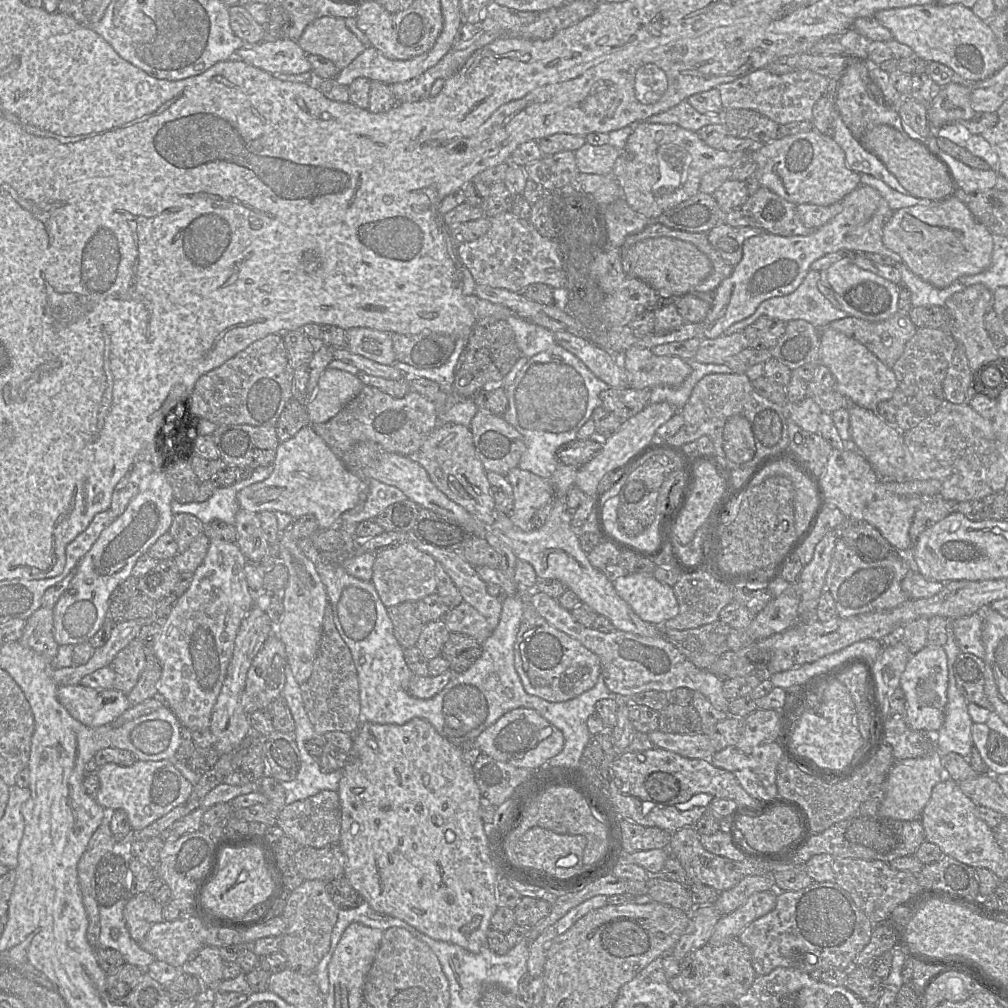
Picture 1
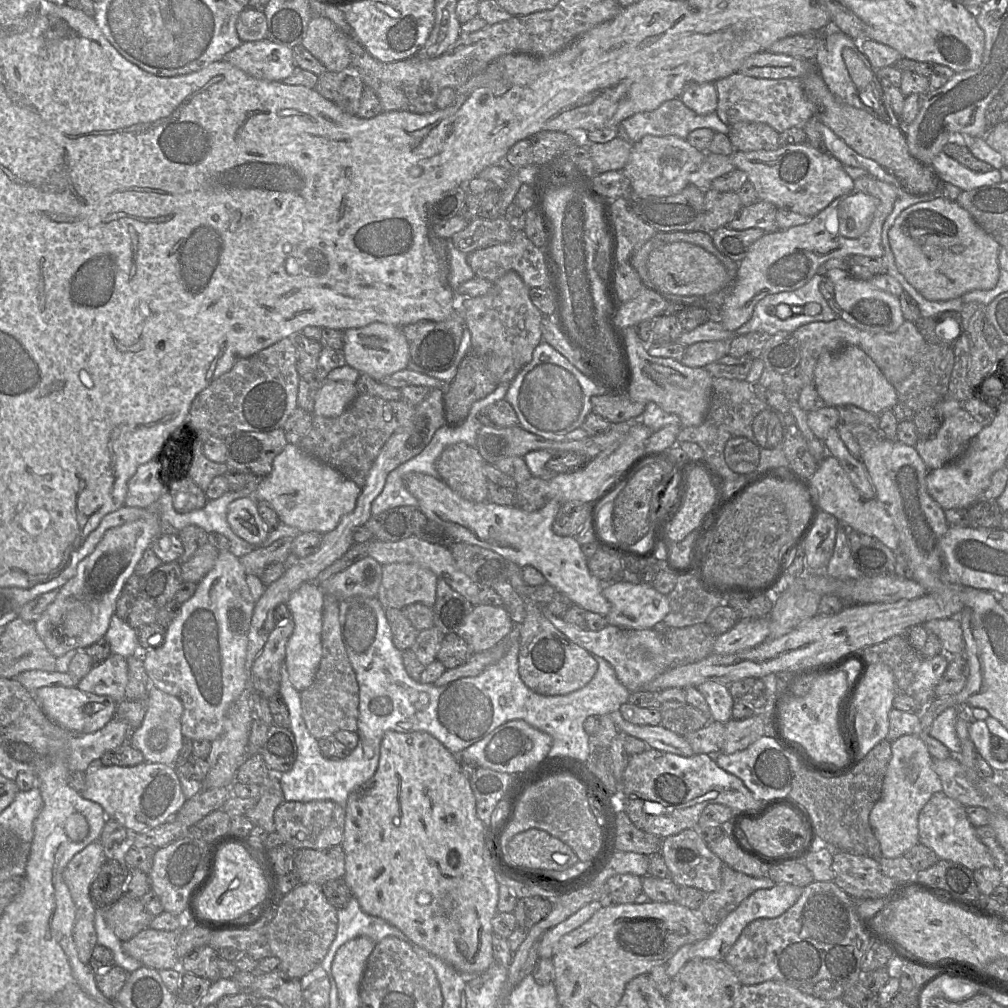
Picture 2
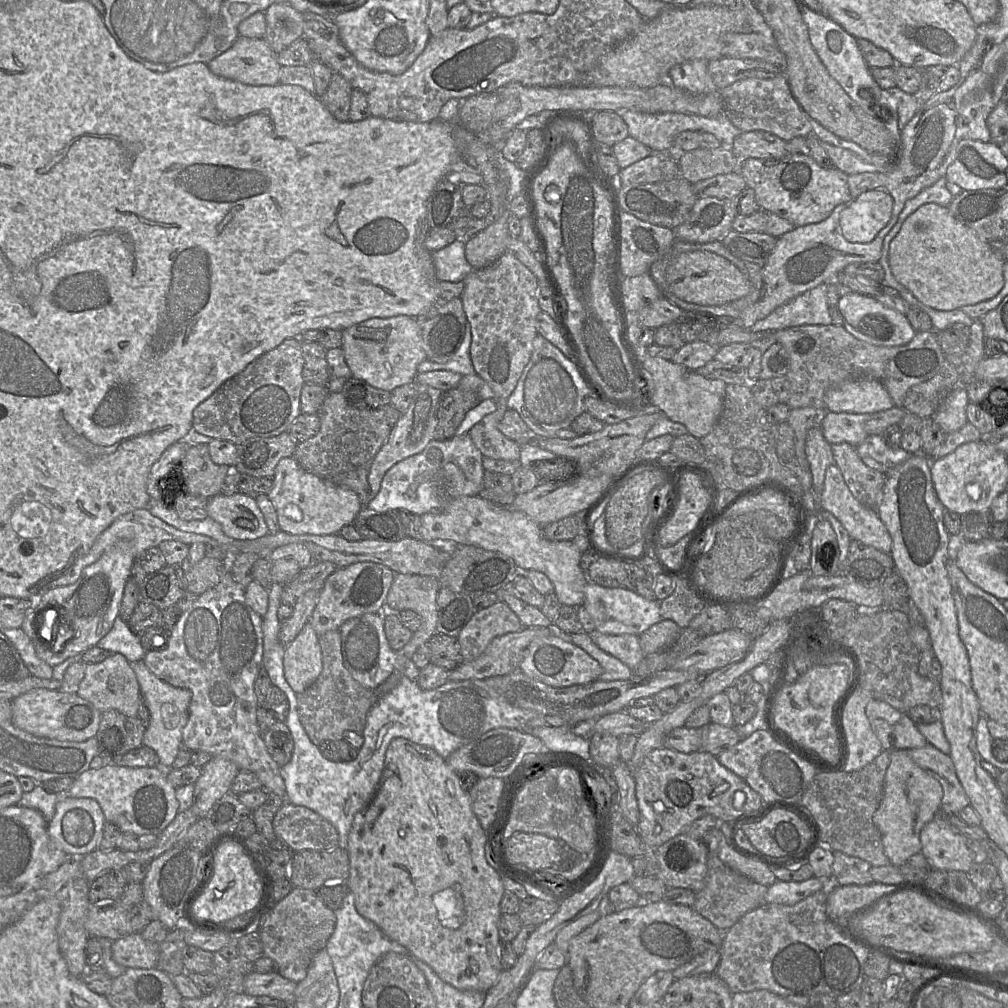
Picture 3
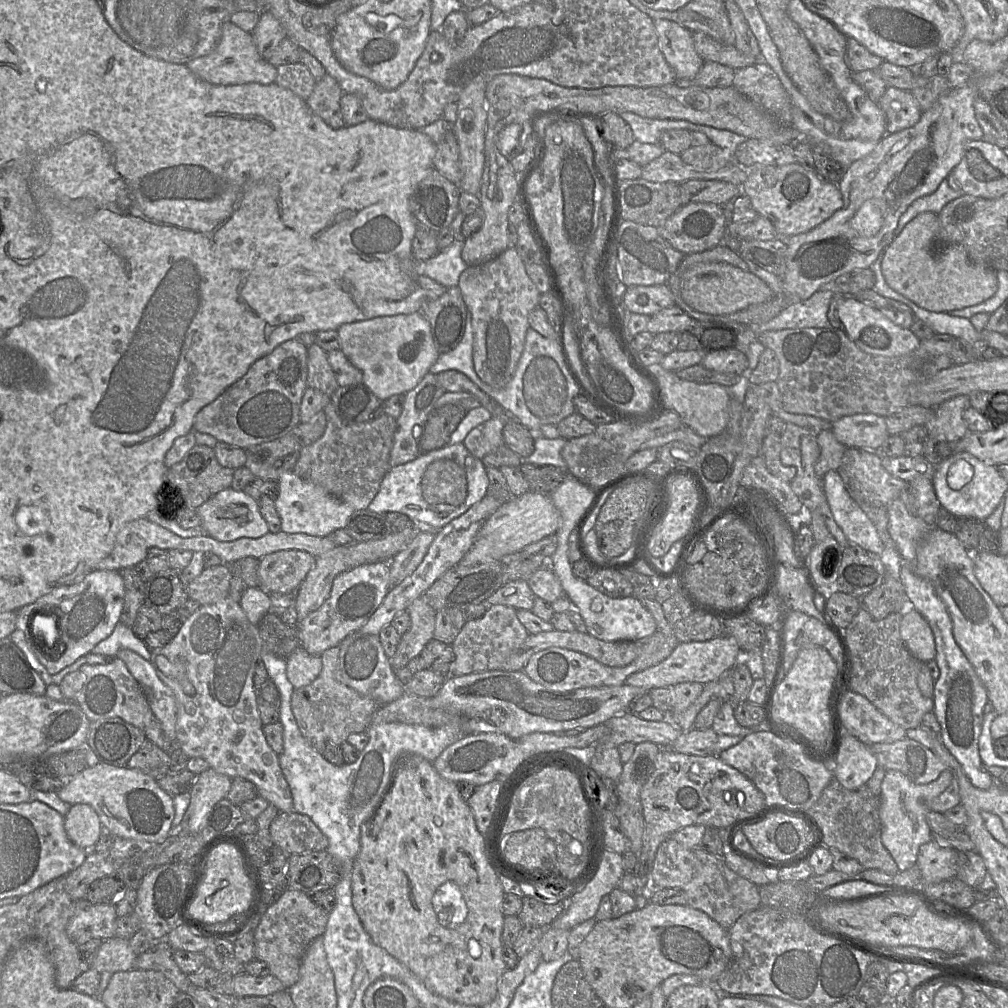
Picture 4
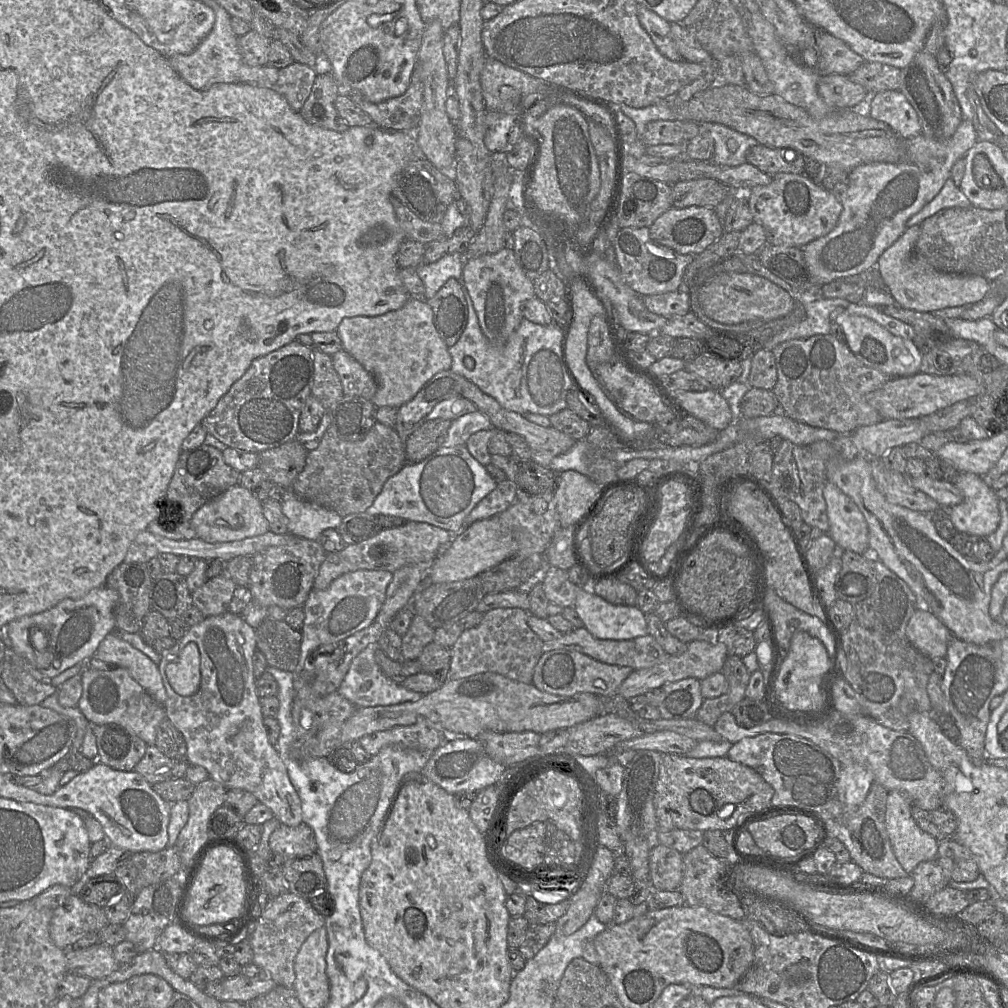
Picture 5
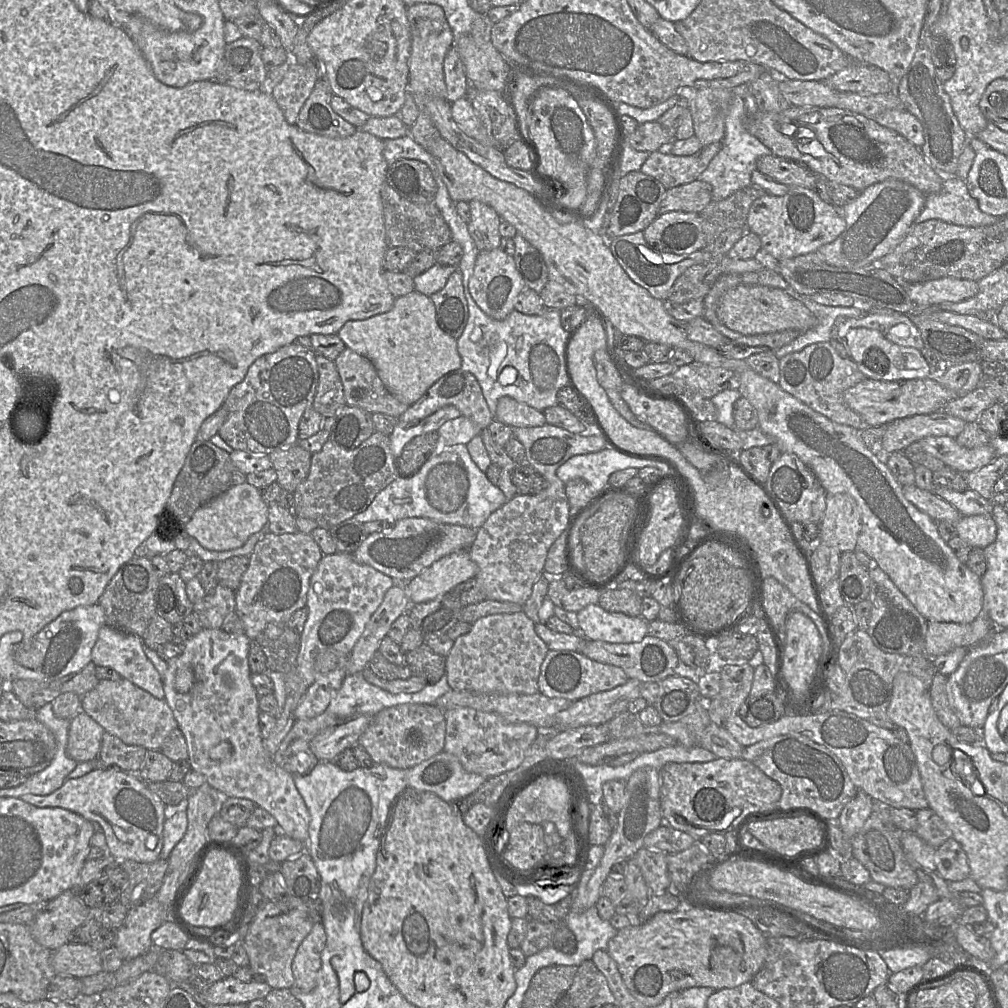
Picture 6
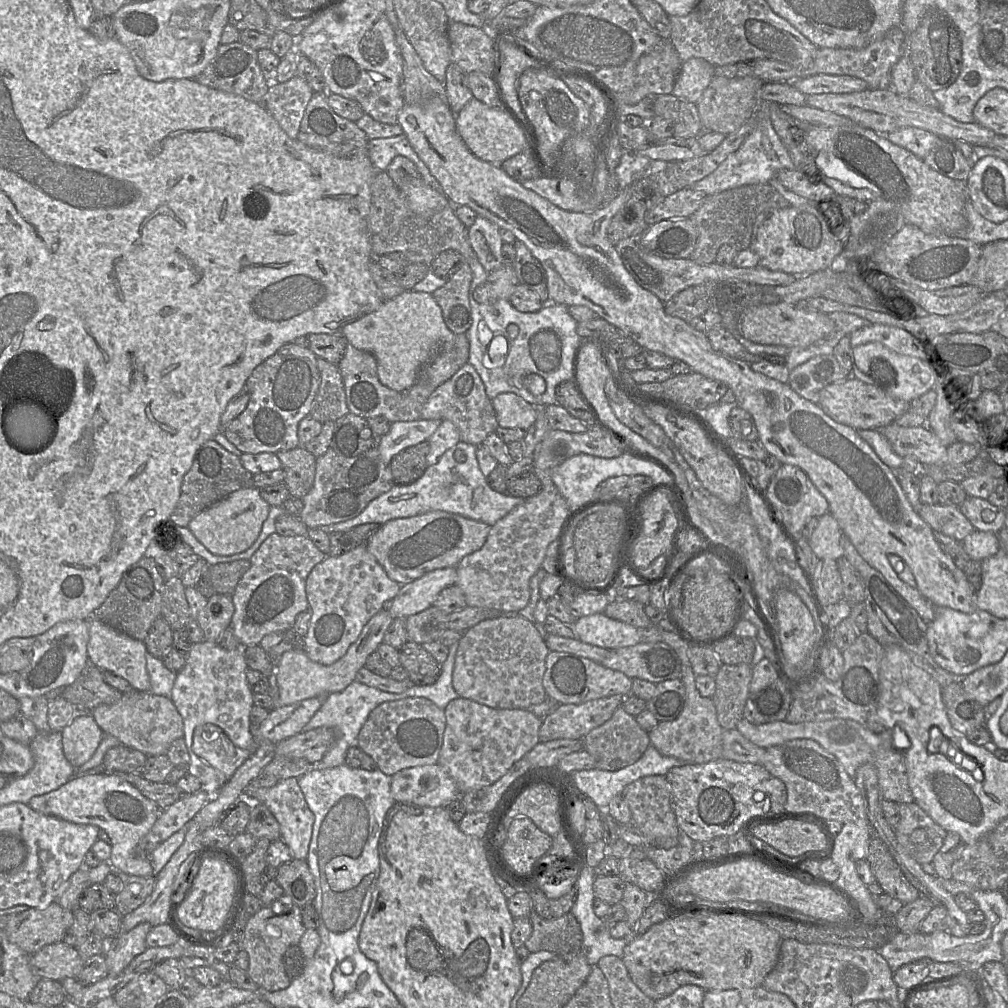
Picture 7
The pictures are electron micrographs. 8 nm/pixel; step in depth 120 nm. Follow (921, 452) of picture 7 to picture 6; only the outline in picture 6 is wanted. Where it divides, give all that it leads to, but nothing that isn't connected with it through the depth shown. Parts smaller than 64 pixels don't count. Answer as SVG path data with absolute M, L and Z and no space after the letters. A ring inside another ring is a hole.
M928 436L921 439L919 443L924 452L962 474L978 470L996 458L996 453L989 444L966 448L949 436Z

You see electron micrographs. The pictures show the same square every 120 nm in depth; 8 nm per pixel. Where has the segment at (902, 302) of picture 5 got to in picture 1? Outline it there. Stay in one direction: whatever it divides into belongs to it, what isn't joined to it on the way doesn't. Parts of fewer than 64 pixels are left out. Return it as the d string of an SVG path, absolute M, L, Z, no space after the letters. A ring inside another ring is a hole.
M953 195L893 211L883 227L882 240L888 249L901 256L913 273L937 288L987 269L994 246L989 229L976 219L967 204Z

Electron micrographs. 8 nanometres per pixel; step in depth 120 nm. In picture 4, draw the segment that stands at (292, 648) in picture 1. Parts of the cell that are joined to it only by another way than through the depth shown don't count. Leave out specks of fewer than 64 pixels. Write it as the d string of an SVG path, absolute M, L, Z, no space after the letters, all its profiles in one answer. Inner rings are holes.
M302 646L297 647L286 659L287 678L295 689L311 684L321 670L321 656L308 653Z

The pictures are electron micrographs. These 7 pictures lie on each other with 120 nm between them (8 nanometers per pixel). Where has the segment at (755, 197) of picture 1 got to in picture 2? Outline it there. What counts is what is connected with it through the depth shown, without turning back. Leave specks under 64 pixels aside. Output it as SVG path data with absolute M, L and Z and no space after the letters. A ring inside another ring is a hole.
M758 200L753 205L742 207L727 227L736 231L759 228L765 233L774 233L779 231L776 222L777 211L778 208L773 204Z

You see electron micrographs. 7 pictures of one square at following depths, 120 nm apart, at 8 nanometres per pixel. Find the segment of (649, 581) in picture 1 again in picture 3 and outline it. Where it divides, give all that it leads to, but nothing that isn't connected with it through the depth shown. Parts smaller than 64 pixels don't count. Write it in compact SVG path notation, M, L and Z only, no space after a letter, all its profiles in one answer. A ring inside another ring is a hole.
M588 582L584 588L583 607L592 617L595 629L603 634L640 636L652 625L661 622L660 602L647 600L627 588L606 588Z

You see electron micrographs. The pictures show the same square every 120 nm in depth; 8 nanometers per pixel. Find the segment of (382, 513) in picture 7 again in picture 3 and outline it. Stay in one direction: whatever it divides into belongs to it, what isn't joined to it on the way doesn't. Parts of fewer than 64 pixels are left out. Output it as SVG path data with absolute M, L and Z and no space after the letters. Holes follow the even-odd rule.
M469 434L444 441L432 439L421 453L393 465L385 473L377 495L363 507L375 511L408 510L419 516L442 513L452 499L479 495L485 472L483 457Z

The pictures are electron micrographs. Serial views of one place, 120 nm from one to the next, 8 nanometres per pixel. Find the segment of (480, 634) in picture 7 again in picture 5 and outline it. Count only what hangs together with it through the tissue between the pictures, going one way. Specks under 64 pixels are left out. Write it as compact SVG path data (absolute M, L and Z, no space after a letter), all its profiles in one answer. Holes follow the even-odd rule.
M496 608L484 613L478 626L463 630L450 648L448 680L492 672L531 684L534 668L543 654L543 641L528 626L528 615L520 608Z

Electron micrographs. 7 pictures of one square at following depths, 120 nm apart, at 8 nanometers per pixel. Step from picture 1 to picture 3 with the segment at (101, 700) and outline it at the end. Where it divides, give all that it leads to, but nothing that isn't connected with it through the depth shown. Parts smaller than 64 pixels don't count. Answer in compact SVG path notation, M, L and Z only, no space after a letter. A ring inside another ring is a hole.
M34 689L12 700L14 723L35 736L61 741L83 742L95 737L102 712L77 693L62 690Z

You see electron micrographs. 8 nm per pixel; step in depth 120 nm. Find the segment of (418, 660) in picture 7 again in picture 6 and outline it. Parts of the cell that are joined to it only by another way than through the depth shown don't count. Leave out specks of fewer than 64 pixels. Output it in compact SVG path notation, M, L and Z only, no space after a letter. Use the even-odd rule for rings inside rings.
M425 643L405 653L404 659L413 676L425 679L427 684L436 684L446 673L446 658L435 653Z

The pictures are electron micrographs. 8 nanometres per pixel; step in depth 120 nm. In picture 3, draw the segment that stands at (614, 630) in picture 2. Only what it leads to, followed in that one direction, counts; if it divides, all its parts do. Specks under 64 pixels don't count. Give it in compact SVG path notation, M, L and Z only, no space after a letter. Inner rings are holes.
M594 630L589 633L589 637L601 650L619 659L632 671L645 657L640 647L639 636L631 634L608 635Z

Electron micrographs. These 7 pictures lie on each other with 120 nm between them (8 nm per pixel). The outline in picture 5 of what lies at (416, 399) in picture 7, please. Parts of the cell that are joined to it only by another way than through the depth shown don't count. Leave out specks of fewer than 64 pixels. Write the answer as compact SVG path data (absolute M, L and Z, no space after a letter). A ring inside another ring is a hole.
M343 349L333 354L331 358L341 381L343 393L372 400L377 391L374 376Z

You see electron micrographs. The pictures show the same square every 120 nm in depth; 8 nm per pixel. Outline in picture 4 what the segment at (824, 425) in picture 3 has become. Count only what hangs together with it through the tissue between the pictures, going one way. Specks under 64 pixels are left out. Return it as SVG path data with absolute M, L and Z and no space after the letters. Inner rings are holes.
M854 414L831 423L836 439L846 448L876 452L889 436L884 417L875 414Z

